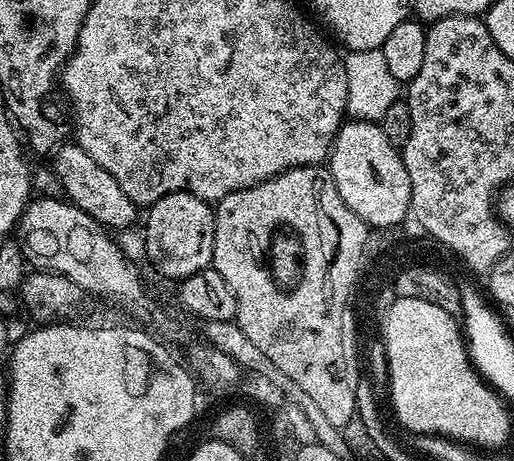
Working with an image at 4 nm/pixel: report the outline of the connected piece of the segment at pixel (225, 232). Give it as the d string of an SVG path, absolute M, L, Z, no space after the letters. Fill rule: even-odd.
M307 164L301 168L291 168L285 172L280 172L274 178L258 182L249 188L234 190L226 194L226 198L215 201L214 211L214 254L212 255L211 268L220 275L226 282L226 286L232 291L232 296L236 299L236 318L235 322L241 328L242 333L254 342L258 349L262 350L270 358L278 369L282 370L289 378L294 378L302 390L306 391L314 398L315 405L322 410L323 416L334 427L347 429L347 424L352 419L356 420L358 388L359 383L356 380L356 362L353 355L352 340L350 333L350 322L348 321L348 308L345 307L345 301L348 300L349 284L352 284L353 273L356 272L356 264L359 260L360 252L369 247L368 232L369 225L342 202L342 194L338 194L338 186L334 182L331 171L327 167L319 164Z

